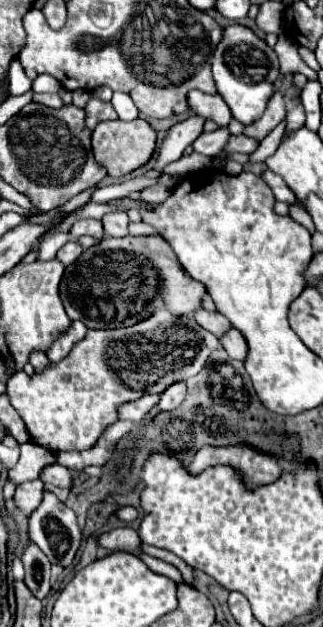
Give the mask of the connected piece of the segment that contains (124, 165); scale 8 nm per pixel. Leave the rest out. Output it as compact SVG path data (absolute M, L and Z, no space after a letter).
M141 117L133 119L133 121L101 121L95 131L93 131L93 155L95 161L107 169L107 175L111 177L123 177L139 167L143 167L155 151L155 141L157 141L157 133L155 129Z

